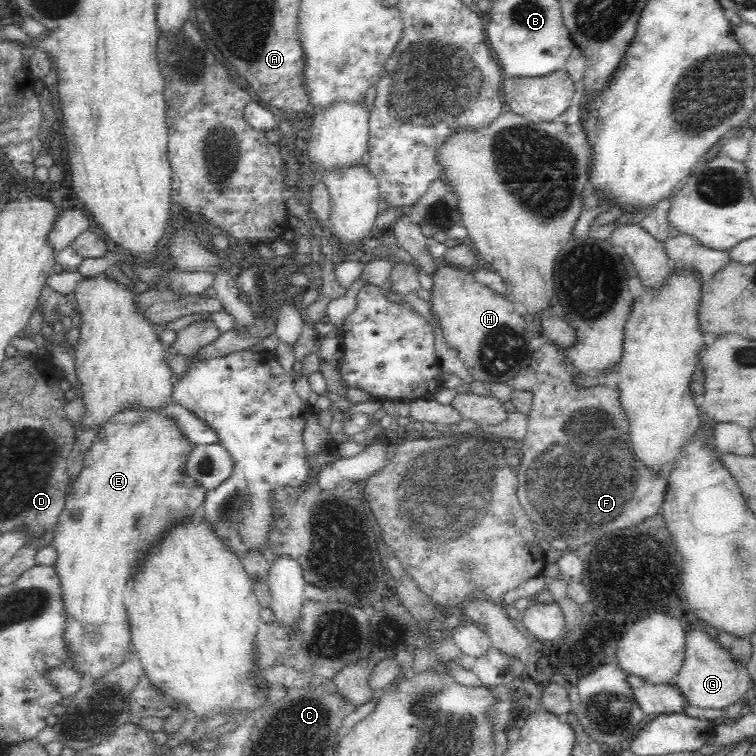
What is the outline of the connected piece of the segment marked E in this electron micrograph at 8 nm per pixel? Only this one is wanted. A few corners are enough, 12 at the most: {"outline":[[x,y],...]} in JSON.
{"outline":[[160,409],[103,424],[55,526],[83,676],[129,656],[130,566],[201,511]]}

